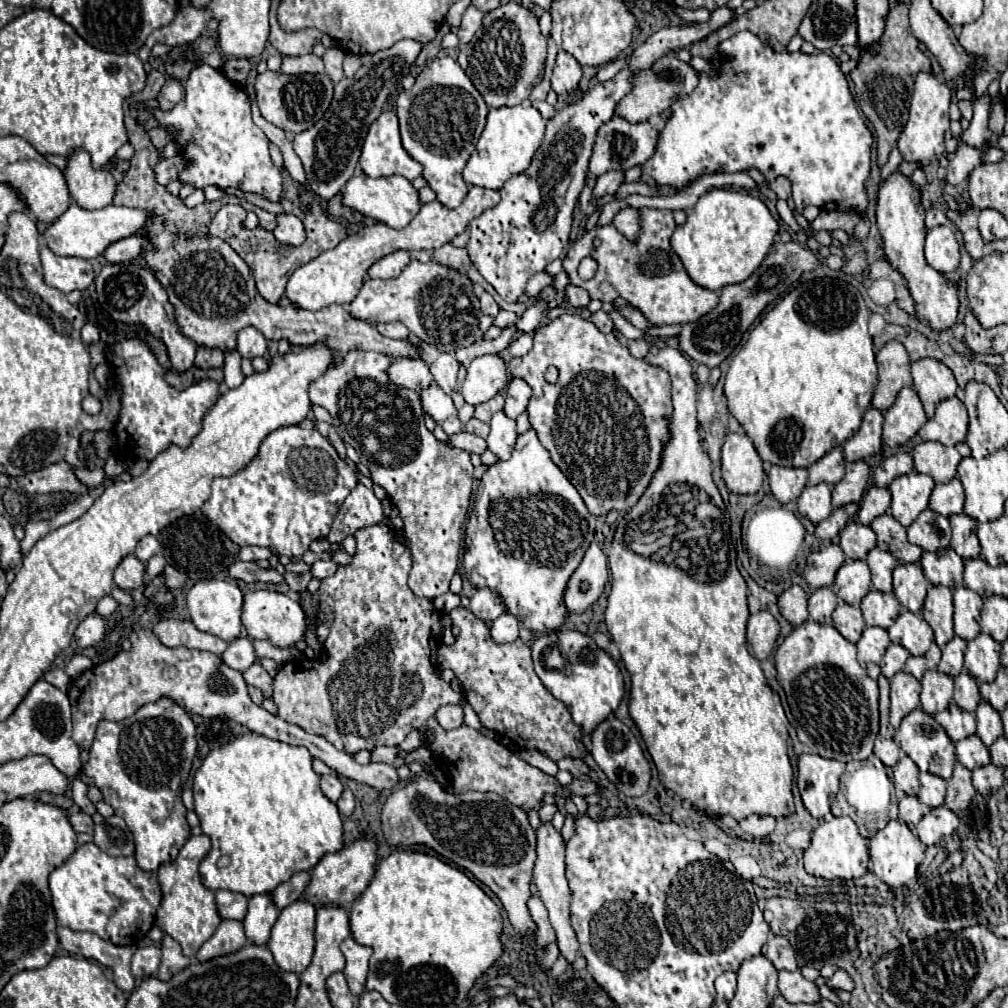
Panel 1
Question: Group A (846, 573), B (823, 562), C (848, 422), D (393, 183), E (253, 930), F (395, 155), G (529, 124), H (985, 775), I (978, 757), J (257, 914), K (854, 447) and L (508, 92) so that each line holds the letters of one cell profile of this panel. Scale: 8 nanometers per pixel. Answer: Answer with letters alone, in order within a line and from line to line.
A
B
C
D
E J
F
G
H
I
K
L

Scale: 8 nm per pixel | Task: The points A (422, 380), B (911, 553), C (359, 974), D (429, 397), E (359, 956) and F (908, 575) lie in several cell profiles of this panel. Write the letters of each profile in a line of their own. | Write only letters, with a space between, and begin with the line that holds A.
A
B
C E
D
F

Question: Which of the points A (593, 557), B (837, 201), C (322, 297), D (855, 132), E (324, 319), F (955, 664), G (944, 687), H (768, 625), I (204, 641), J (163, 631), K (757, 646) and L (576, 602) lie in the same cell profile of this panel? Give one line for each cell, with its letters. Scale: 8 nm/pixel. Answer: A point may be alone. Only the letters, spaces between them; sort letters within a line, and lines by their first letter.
A L
B D
C
E
F
G
H K
I J

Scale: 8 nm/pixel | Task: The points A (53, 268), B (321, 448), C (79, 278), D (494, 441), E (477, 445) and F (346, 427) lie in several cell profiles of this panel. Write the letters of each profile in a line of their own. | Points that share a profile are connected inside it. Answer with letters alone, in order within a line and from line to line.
A C
B
D
E
F

